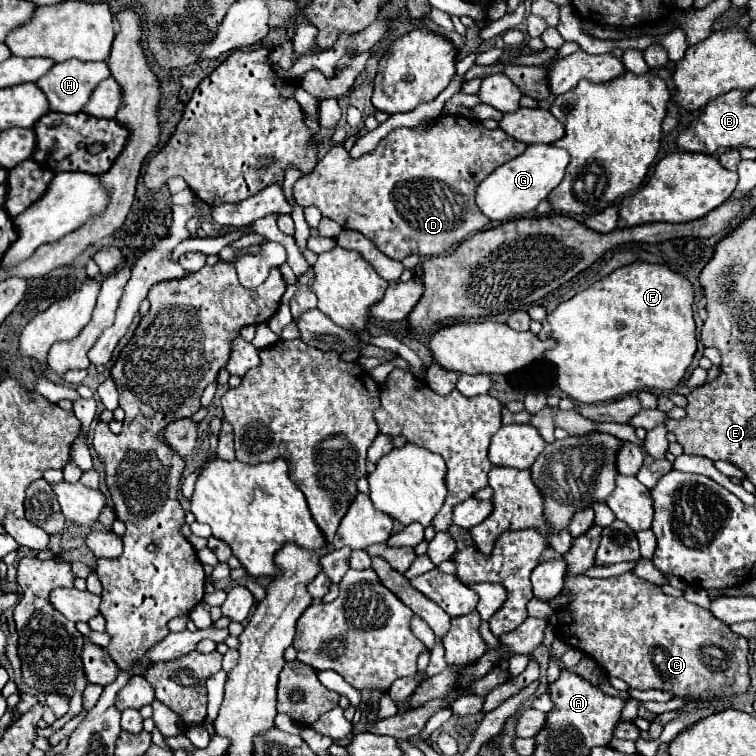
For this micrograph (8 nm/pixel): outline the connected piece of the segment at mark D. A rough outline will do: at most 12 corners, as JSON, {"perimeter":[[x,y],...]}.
{"perimeter":[[462,115],[334,145],[294,199],[390,259],[490,219],[476,187],[526,143]]}

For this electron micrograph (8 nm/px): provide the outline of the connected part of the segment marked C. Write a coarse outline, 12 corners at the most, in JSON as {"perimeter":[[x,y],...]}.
{"perimeter":[[634,573],[554,633],[632,689],[746,693],[748,639]]}

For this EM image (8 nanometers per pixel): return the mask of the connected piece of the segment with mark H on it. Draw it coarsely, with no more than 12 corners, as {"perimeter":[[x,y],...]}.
{"perimeter":[[106,61],[56,63],[36,85],[50,111],[80,113]]}

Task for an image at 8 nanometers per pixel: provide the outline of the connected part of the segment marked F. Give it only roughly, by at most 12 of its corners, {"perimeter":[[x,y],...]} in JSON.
{"perimeter":[[634,261],[560,303],[538,337],[592,405],[674,389],[694,289]]}

